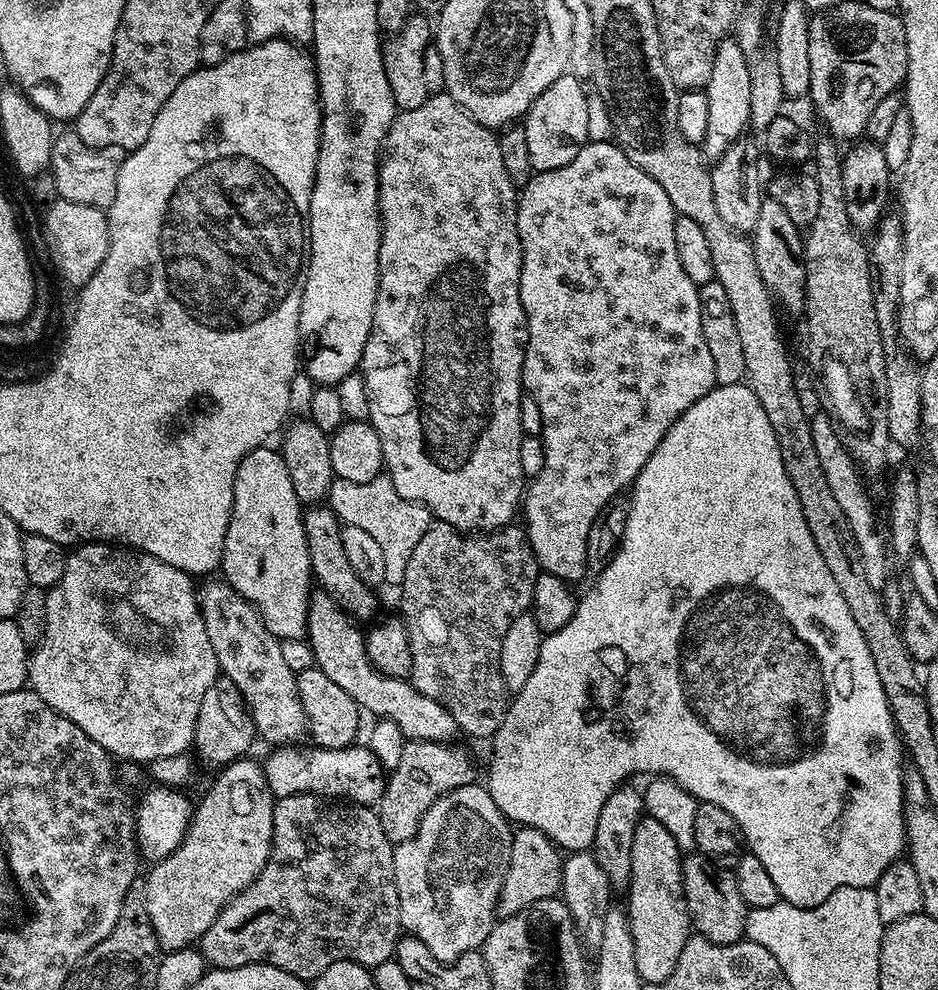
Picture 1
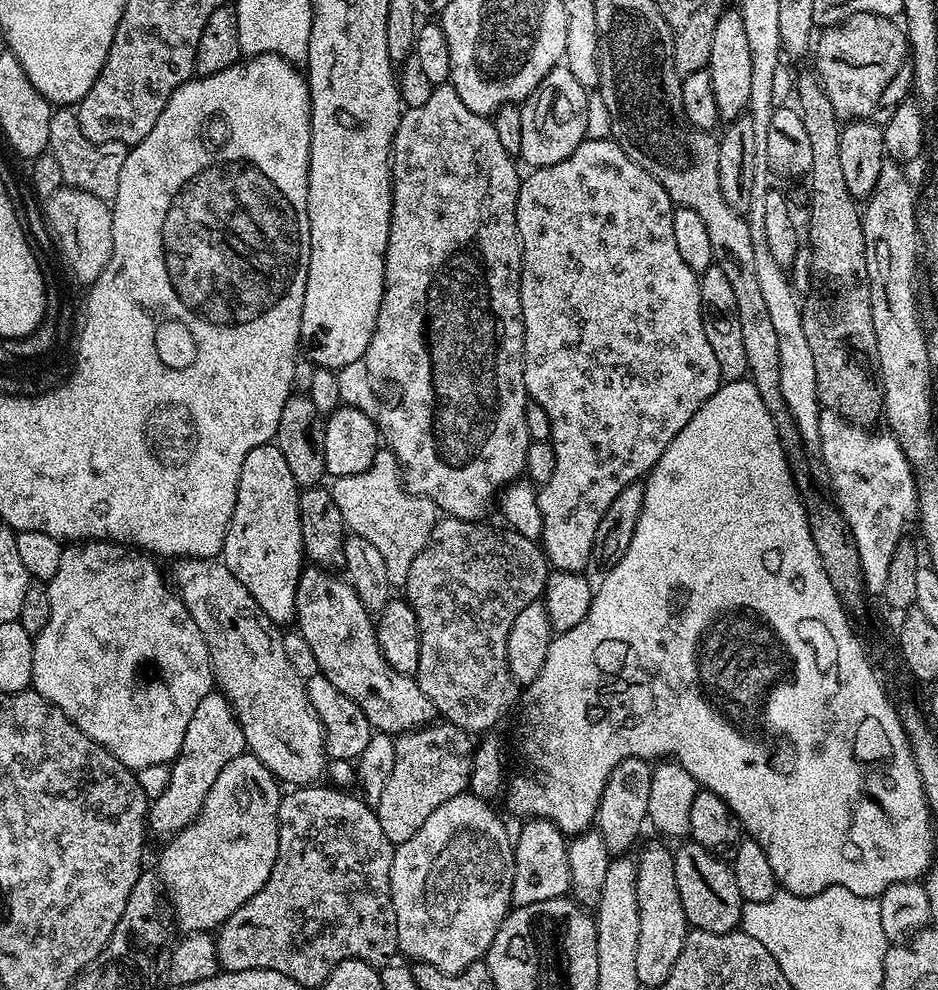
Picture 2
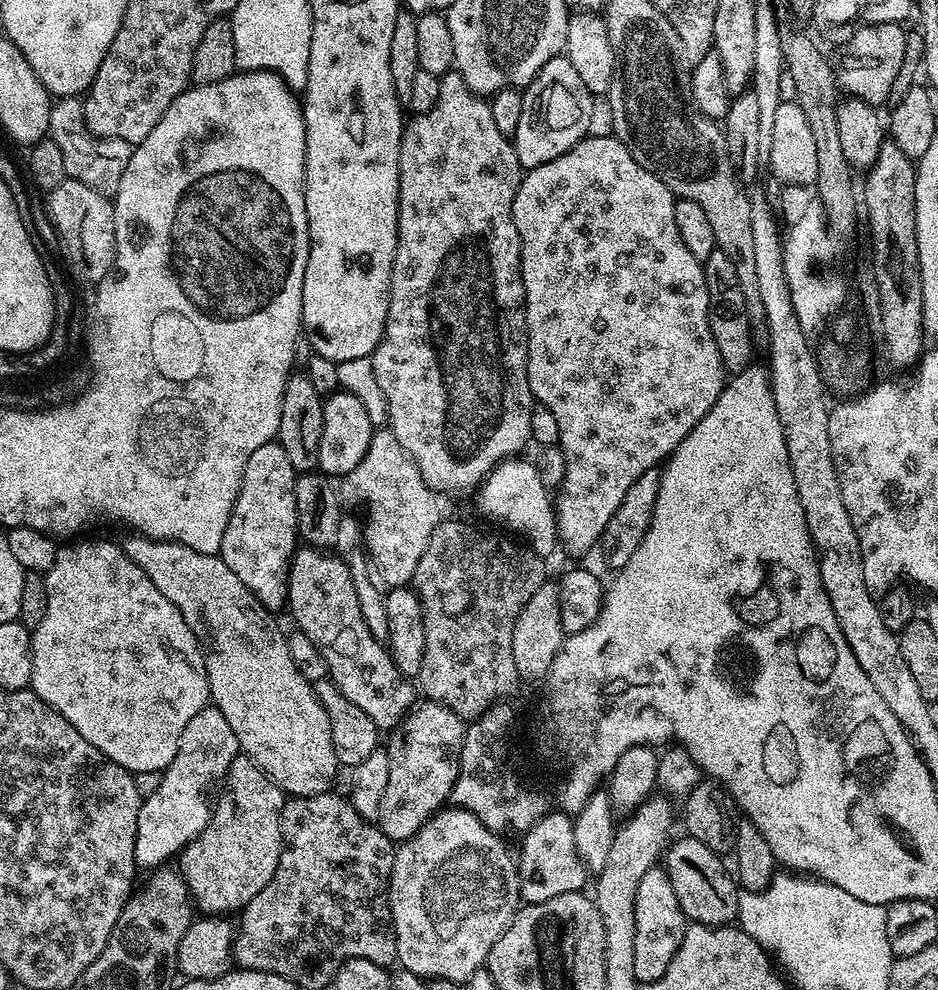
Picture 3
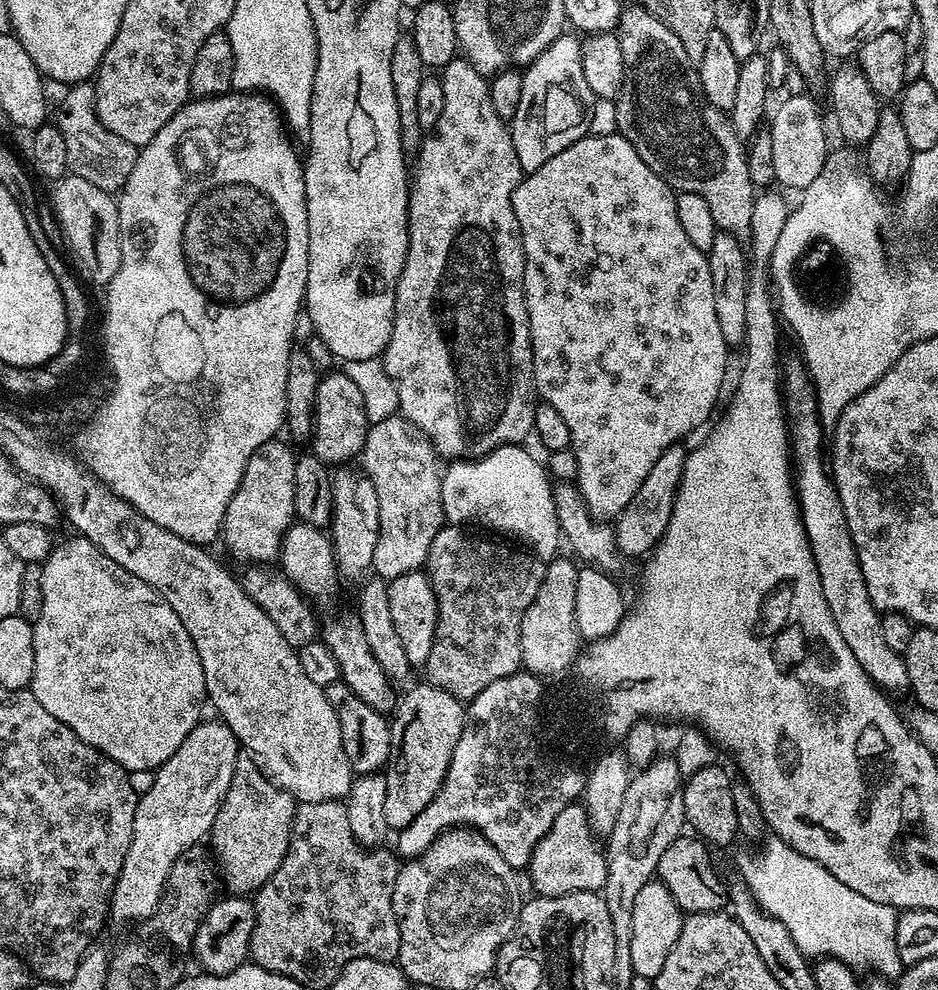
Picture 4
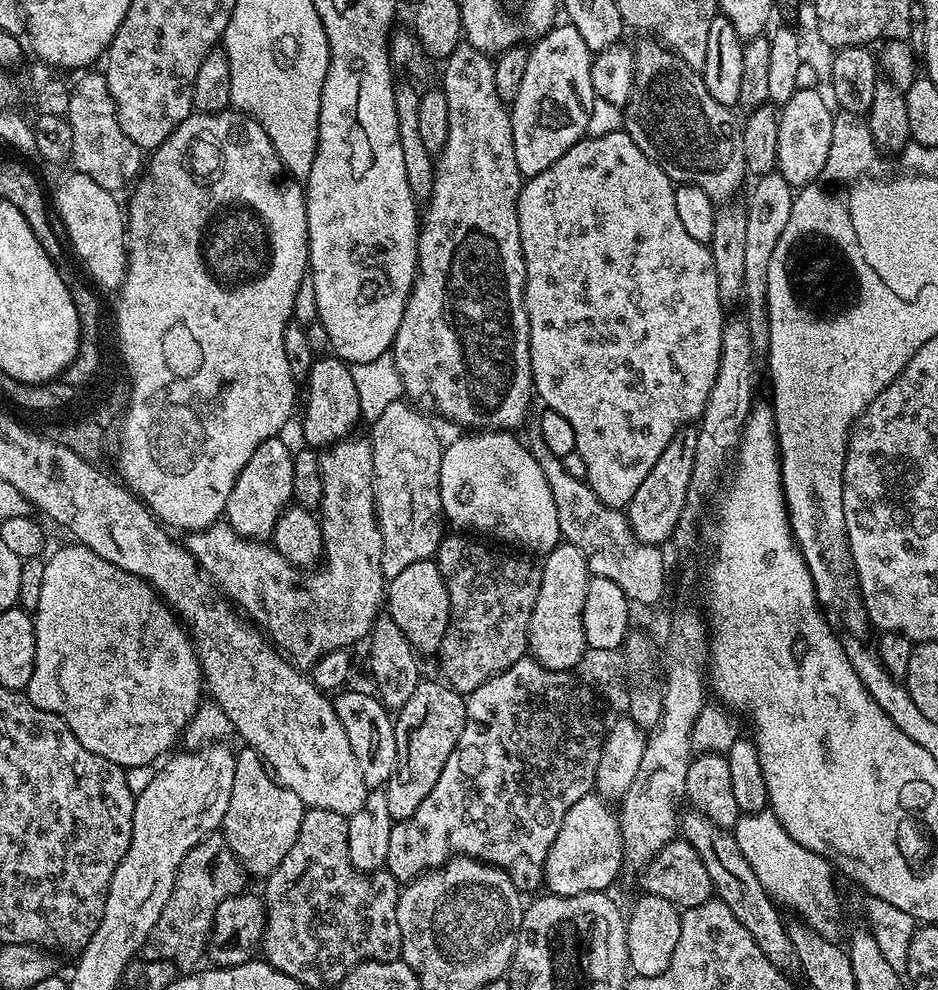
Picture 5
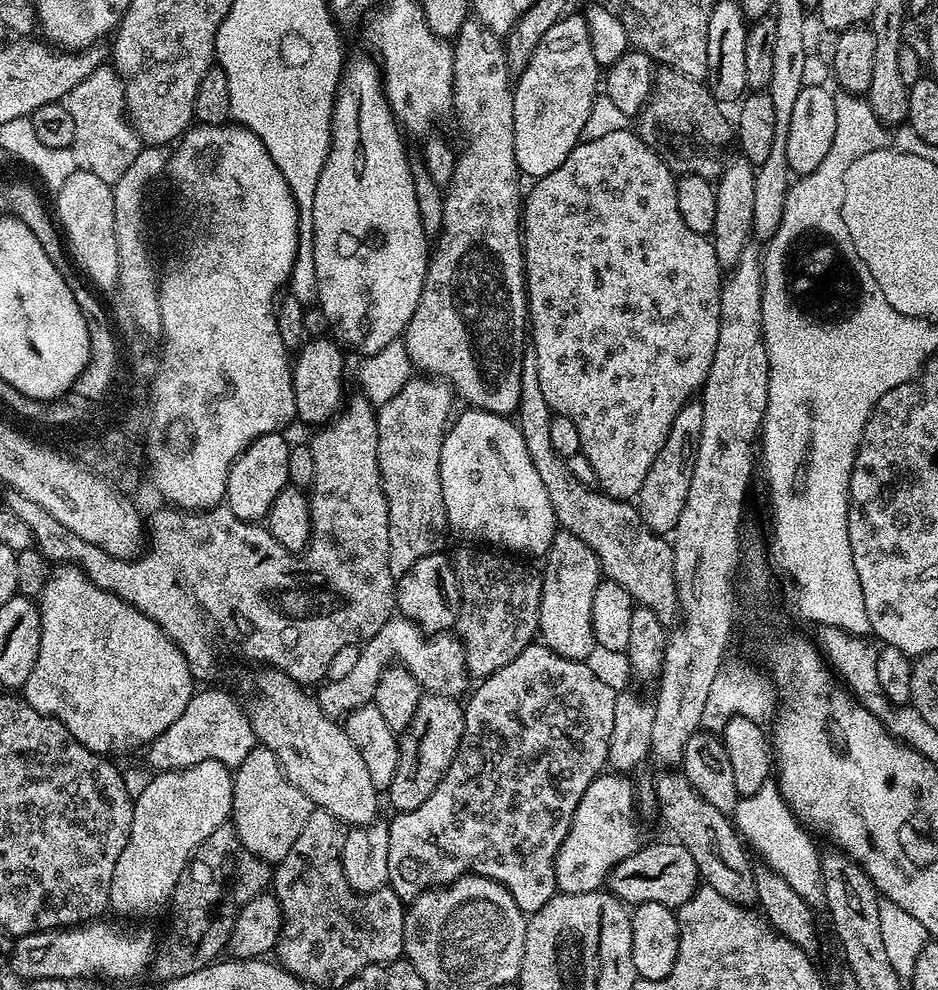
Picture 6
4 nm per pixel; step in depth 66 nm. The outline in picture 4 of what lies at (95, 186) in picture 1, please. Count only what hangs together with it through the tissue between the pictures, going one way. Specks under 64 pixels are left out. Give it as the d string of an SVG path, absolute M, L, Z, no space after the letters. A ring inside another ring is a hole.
M85 82L73 84L60 100L60 117L54 120L62 132L66 142L68 172L78 178L86 178L86 182L94 182L102 190L116 194L123 188L126 178L130 178L130 170L134 170L134 162L138 150L126 138L118 138L118 134L110 134L106 126L96 116L96 86Z

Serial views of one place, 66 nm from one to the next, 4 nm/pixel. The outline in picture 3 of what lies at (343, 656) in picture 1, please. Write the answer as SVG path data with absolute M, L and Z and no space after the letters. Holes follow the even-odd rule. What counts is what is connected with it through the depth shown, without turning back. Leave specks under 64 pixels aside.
M311 546L297 547L296 553L288 564L288 599L287 611L292 611L296 619L295 627L318 646L322 658L326 658L328 667L327 679L336 685L358 710L362 710L381 730L391 730L399 724L413 704L417 703L418 692L413 681L402 675L392 662L392 653L374 634L370 634L366 621L362 619L362 610L358 606L358 590L354 590L354 582L350 578L347 559L340 560L331 551Z

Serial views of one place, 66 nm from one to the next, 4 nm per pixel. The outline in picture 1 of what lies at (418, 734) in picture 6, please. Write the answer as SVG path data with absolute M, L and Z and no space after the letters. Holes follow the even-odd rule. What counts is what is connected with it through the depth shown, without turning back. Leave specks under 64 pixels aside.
M410 740L402 750L398 766L387 773L384 792L378 801L378 815L382 834L393 846L414 838L426 810L450 790L473 783L472 760L451 743L439 744L425 740Z

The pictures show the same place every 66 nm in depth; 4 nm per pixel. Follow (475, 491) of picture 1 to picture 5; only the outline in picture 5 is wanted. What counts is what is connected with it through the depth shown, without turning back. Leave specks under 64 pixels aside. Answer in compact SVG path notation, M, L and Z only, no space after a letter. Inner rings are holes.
M462 42L443 61L444 81L442 87L446 94L446 102L450 106L450 134L446 134L446 146L439 156L435 157L436 176L434 190L426 201L425 210L420 221L420 237L418 238L418 262L416 263L416 280L412 283L412 292L402 314L402 326L398 326L398 334L390 349L392 361L398 366L398 372L404 383L404 391L413 401L433 400L432 404L444 416L453 416L468 430L516 430L516 427L528 416L528 407L534 401L532 386L532 367L530 366L530 350L528 349L528 315L524 305L524 279L526 266L522 254L522 238L518 230L518 198L522 187L522 177L518 170L518 158L514 158L514 134L512 133L512 113L506 107L506 101L498 94L498 86L494 86L495 63L489 53L478 50L474 45Z

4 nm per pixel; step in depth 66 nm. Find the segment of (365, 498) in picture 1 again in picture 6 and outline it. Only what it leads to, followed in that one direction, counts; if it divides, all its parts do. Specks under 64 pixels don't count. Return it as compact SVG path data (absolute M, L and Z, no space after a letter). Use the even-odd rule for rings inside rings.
M413 378L390 398L390 402L379 405L376 421L378 422L378 466L382 486L386 494L388 507L388 525L390 526L390 570L392 575L403 576L418 558L426 554L441 551L445 546L444 535L450 532L446 502L442 498L442 478L440 477L440 451L444 433L450 424L448 407L454 401L454 389L445 380L439 378Z

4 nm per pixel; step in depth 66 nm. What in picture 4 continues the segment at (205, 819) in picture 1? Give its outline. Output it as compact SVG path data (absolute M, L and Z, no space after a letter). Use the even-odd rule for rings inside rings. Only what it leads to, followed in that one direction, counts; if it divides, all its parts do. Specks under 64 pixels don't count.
M237 756L234 778L230 778L230 790L226 790L226 798L220 803L210 833L210 848L222 873L223 887L225 884L229 893L259 892L278 866L282 866L282 858L286 858L292 837L296 806L297 801L292 799L292 795L273 784L251 756Z

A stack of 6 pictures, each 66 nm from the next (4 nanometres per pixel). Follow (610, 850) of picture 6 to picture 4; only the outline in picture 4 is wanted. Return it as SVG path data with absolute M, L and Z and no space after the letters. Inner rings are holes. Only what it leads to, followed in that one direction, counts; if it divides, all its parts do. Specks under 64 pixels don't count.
M583 803L568 804L554 818L554 826L534 846L534 854L526 869L536 896L561 896L571 892L600 892L606 882L608 857L605 849L596 845L597 837L588 825L588 811Z

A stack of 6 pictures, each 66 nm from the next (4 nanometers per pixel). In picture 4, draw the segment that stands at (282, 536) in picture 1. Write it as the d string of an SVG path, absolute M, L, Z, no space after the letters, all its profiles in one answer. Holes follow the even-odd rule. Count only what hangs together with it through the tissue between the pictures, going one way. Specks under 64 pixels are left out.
M280 438L268 440L246 462L242 482L226 506L222 541L240 560L252 566L268 566L279 557L280 538L292 523L294 510L294 466L297 453L291 452Z

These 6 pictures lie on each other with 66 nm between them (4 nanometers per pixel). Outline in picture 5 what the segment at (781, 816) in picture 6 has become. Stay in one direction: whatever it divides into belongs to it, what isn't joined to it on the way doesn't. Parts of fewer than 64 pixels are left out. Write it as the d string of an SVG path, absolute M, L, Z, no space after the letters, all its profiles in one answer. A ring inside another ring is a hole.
M771 810L741 814L736 823L734 835L738 842L738 850L742 850L742 858L750 862L754 874L758 876L758 882L762 884L773 901L780 906L789 904L800 915L797 917L803 923L811 924L817 930L826 929L827 924L840 912L840 900L836 897L836 884L832 881L833 865L824 857L814 854L814 850L806 850L806 846L798 846L798 842L794 842L790 834L786 834L786 830Z

